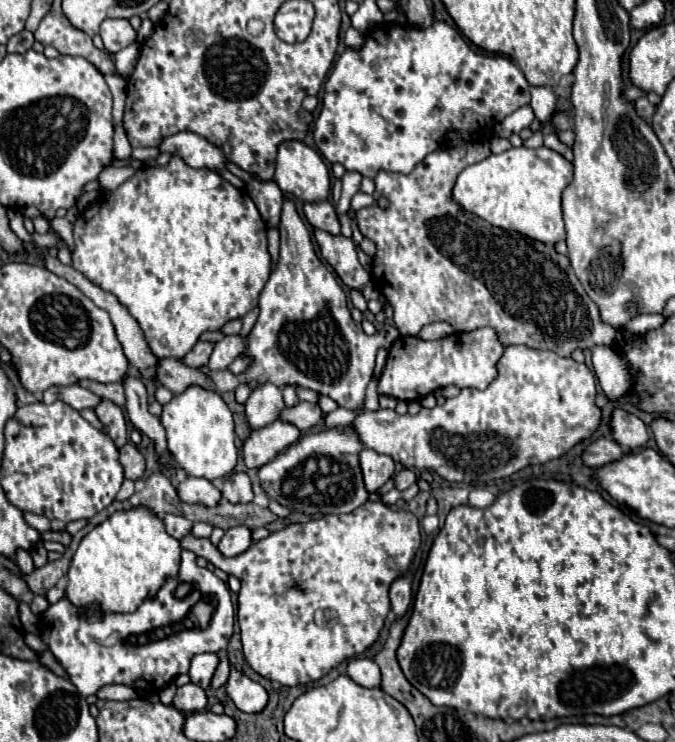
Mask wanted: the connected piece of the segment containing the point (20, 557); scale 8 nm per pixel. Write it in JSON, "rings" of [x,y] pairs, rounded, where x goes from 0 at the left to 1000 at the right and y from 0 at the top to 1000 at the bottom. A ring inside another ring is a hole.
{"rings":[[[25,741],[25,763],[28,763],[31,774],[46,774],[52,768],[49,755],[46,755],[46,747],[37,744],[37,741]]]}

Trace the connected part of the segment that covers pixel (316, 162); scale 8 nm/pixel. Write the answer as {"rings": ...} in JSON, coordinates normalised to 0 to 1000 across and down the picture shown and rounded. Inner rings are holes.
{"rings":[[[440,189],[413,197],[407,245],[449,272],[476,272],[487,261],[484,224],[464,199]]]}

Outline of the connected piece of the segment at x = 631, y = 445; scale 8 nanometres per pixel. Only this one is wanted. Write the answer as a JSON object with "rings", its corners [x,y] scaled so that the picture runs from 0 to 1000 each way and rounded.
{"rings":[[[908,550],[902,580],[908,593],[929,606],[947,606],[959,596],[959,574],[938,558],[926,555],[923,550]]]}

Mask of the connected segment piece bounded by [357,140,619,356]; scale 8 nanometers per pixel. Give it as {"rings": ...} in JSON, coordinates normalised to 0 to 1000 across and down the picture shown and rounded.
{"rings":[[[721,189],[656,197],[639,205],[639,210],[633,210],[633,216],[603,237],[588,232],[561,232],[556,237],[553,267],[573,267],[576,278],[564,280],[553,275],[535,280],[529,286],[529,305],[535,315],[559,332],[550,372],[559,391],[582,412],[582,434],[588,445],[594,453],[618,453],[627,439],[641,434],[665,434],[677,447],[727,439],[739,447],[748,466],[778,464],[784,469],[819,472],[828,480],[846,480],[852,469],[876,472],[884,464],[905,464],[917,445],[890,431],[881,407],[864,394],[840,345],[822,340],[819,332],[769,313],[733,307],[713,294],[686,286],[686,280],[668,270],[668,248],[674,248],[674,237],[724,208],[727,202]]]}

